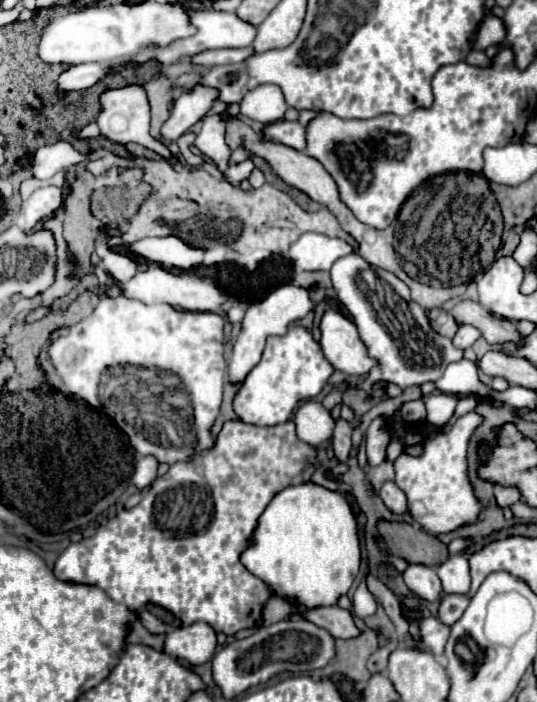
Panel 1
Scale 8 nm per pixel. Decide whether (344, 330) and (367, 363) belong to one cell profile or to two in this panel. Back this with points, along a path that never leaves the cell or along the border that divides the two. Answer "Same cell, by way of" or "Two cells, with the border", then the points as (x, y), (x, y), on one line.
Same cell, by way of (347, 350)

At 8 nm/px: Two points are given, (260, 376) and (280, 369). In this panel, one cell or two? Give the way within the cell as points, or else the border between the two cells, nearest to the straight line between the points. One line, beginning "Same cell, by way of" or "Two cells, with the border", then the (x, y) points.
Same cell, by way of (270, 369)

